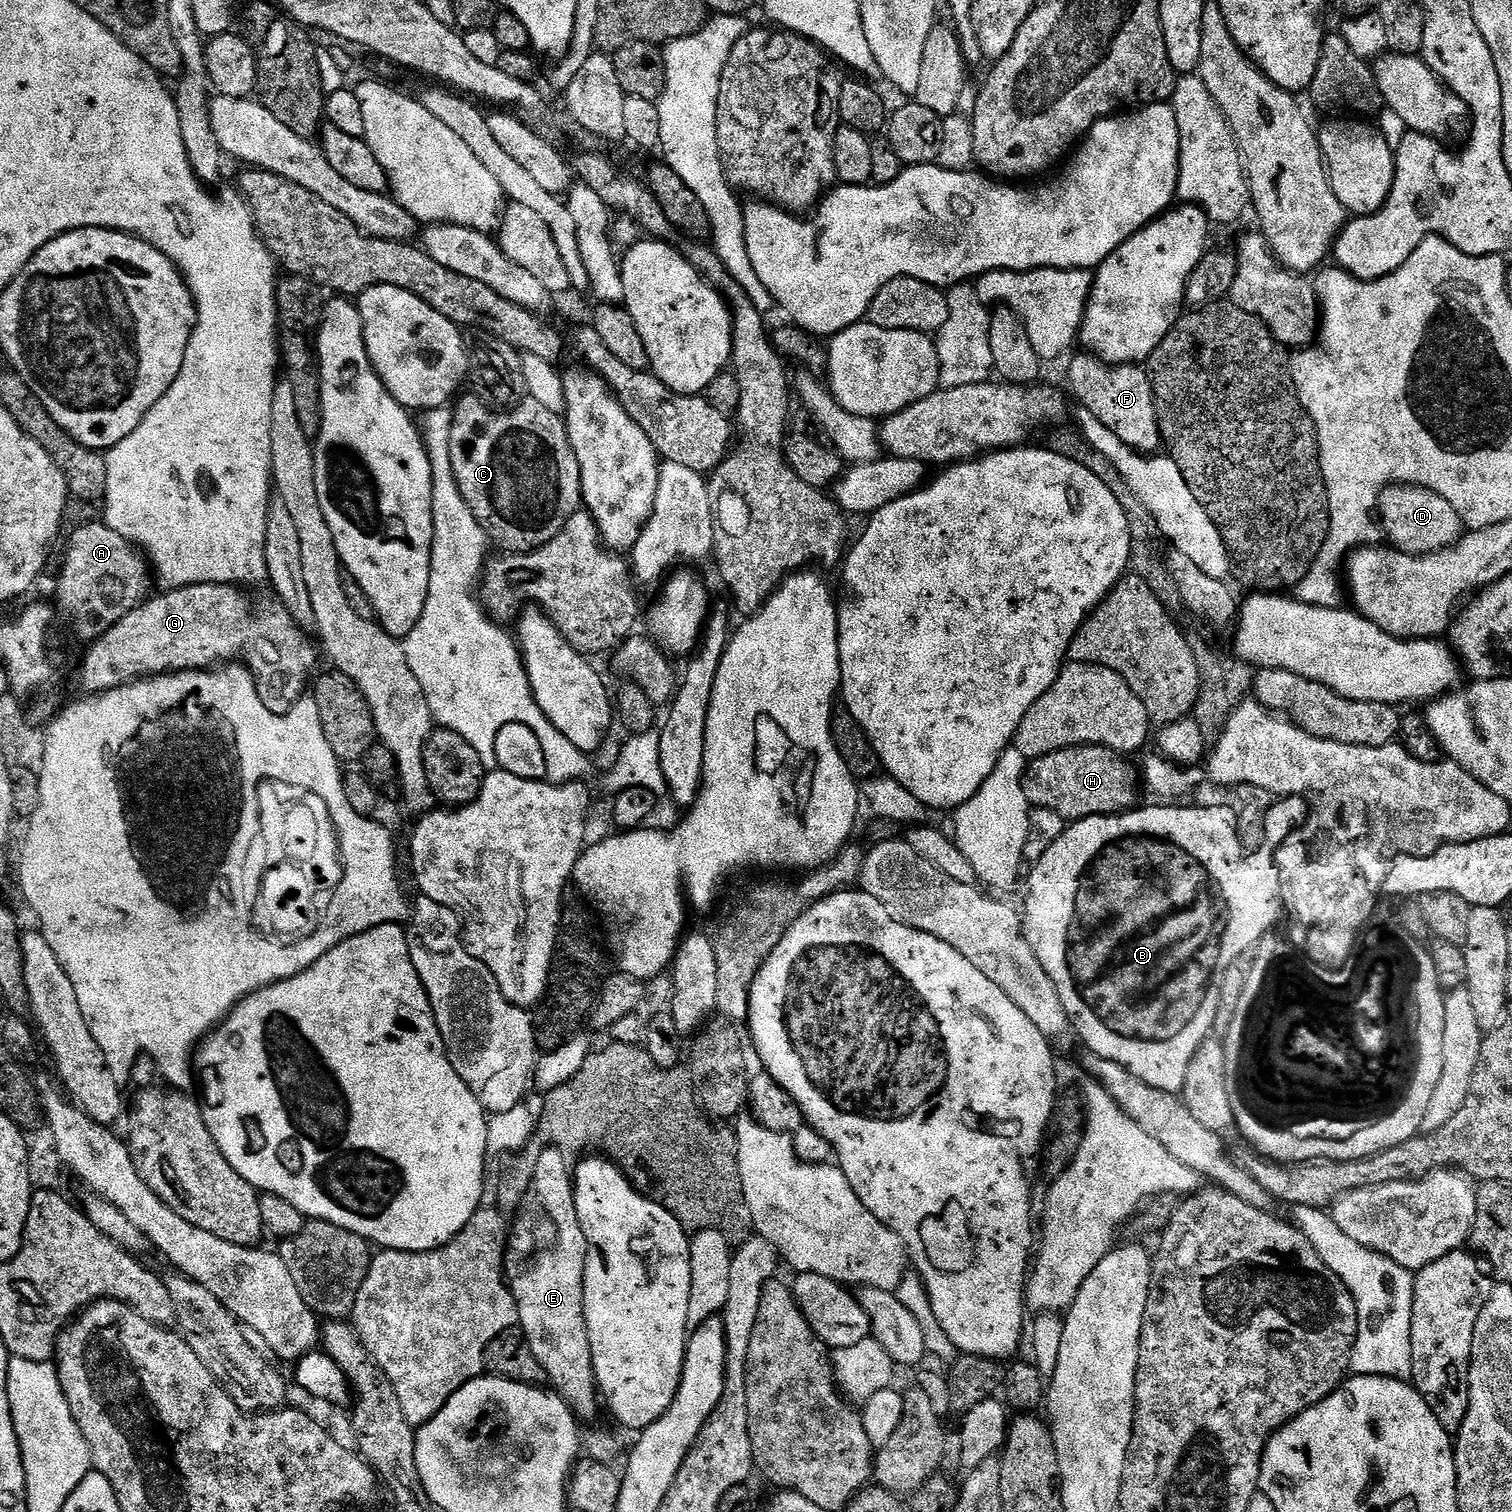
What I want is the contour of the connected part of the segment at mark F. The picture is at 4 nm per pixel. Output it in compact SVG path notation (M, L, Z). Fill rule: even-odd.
M1091 354L1073 355L1067 361L1068 384L1076 395L1076 404L1090 410L1106 430L1112 430L1136 452L1156 454L1161 451L1160 427L1154 406L1150 378L1143 367L1134 364L1103 364ZM1073 359L1073 360L1072 360ZM1072 360L1072 361L1071 361Z

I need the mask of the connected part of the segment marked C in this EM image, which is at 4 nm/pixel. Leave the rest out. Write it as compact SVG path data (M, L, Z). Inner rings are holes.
M471 394L464 395L461 395L459 399L455 401L454 407L452 408L454 430L452 431L452 441L450 442L450 458L454 462L454 478L458 482L458 490L462 490L462 498L466 502L466 506L470 506L474 518L478 518L482 530L486 530L489 541L491 541L495 547L497 544L500 550L508 554L527 554L529 552L535 552L537 548L548 544L550 538L554 538L558 535L566 526L566 522L570 522L570 518L576 512L581 511L582 508L578 458L574 458L574 450L570 446L568 427L564 425L563 419L561 419L557 413L546 410L546 406L541 406L539 402L534 402L530 398L525 398L518 407L511 410L493 410L487 408L477 396Z

